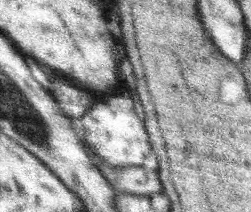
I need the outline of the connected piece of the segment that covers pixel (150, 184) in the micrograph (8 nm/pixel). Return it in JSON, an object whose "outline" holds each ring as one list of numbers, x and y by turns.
{"outline":[[92,151,90,155,103,172,105,179,113,184,119,193,146,196,151,193,162,193,163,182,158,170,147,172,143,166,109,167,99,155,95,155]]}

